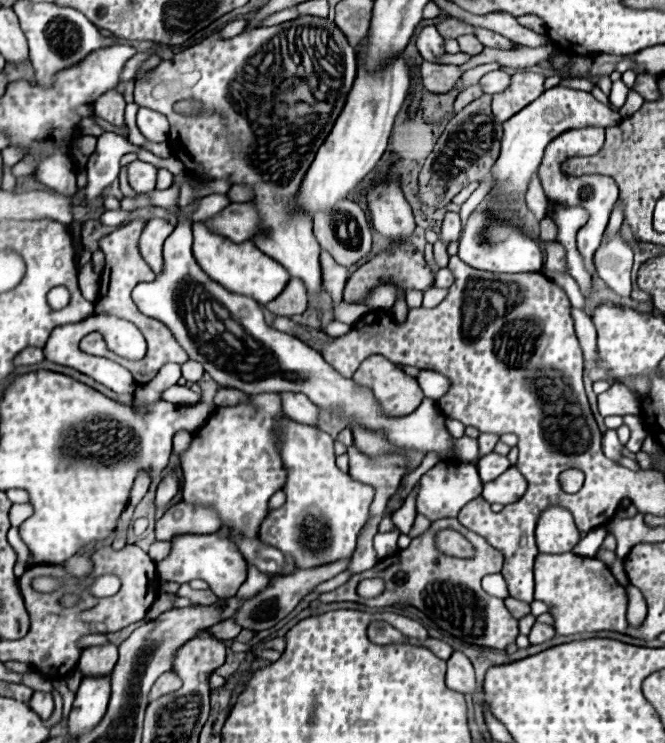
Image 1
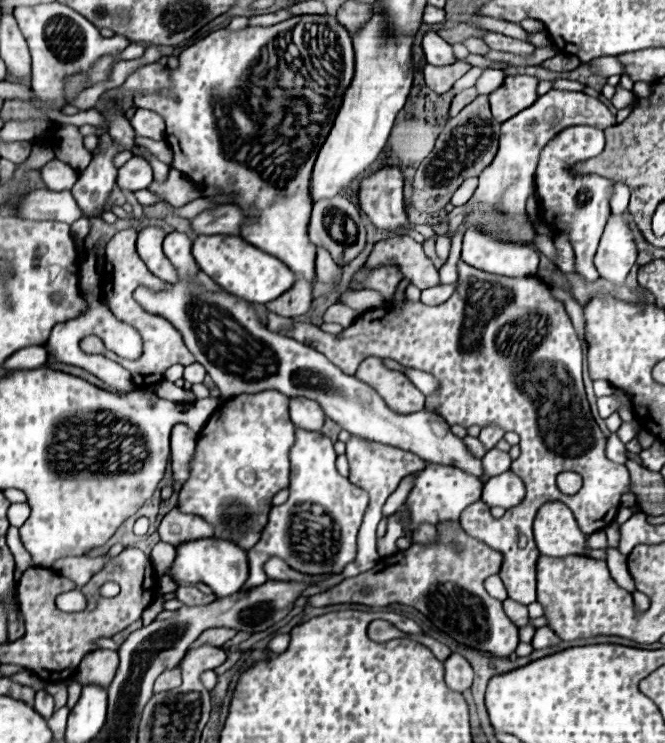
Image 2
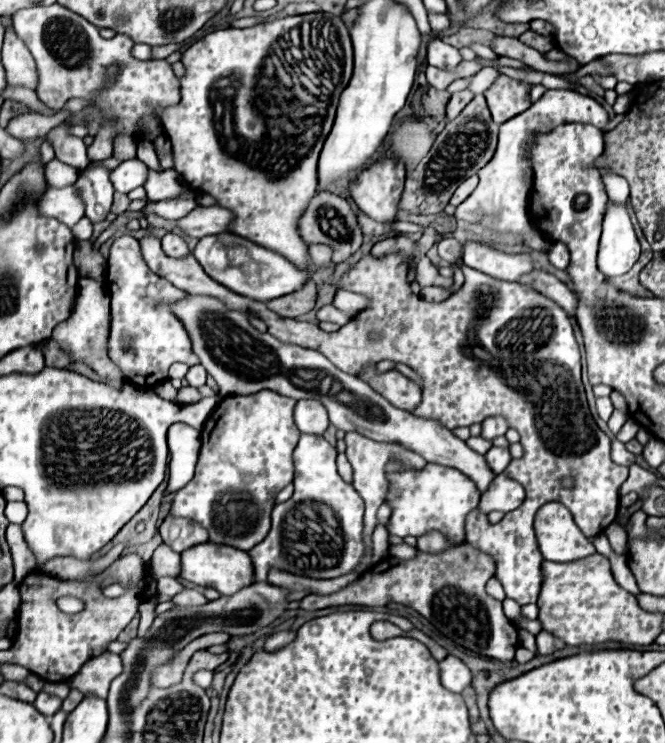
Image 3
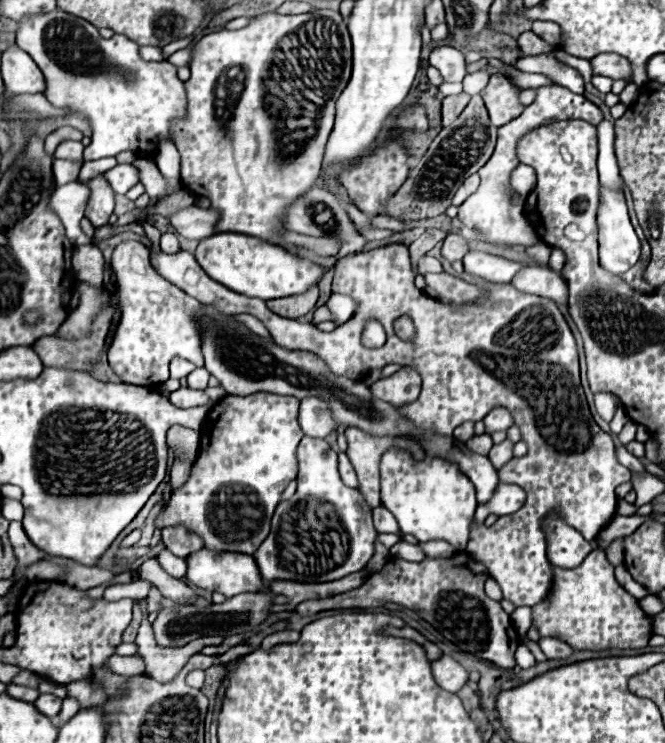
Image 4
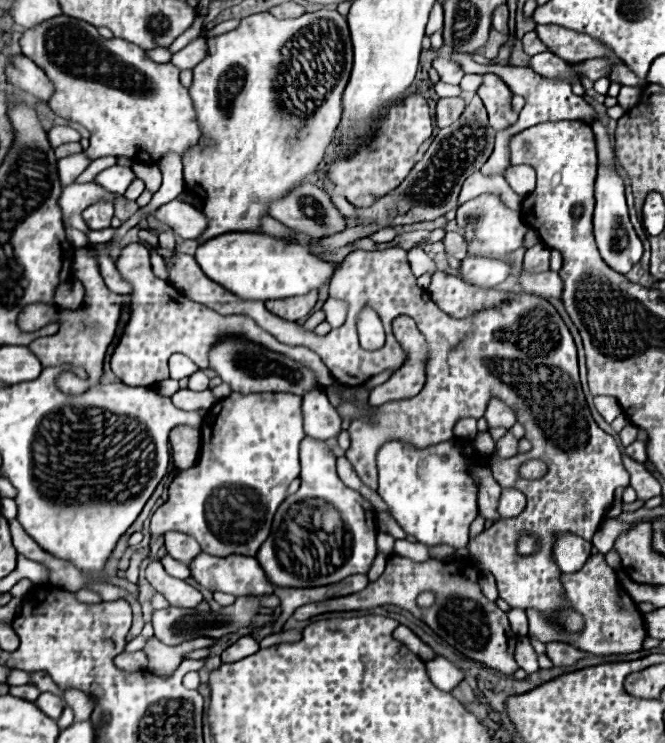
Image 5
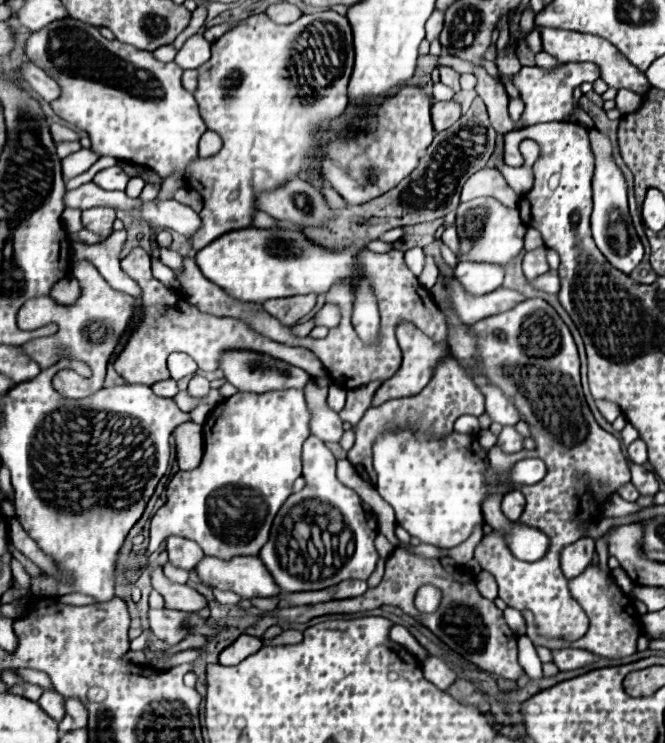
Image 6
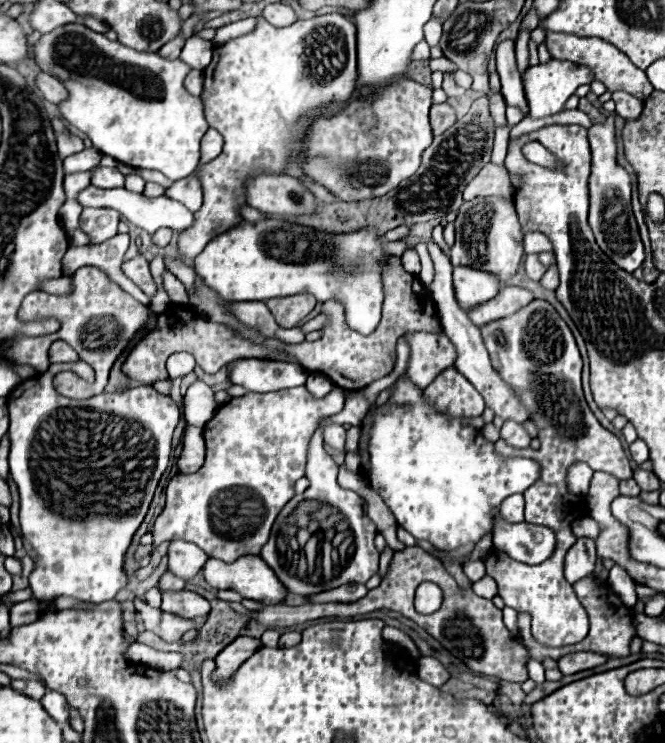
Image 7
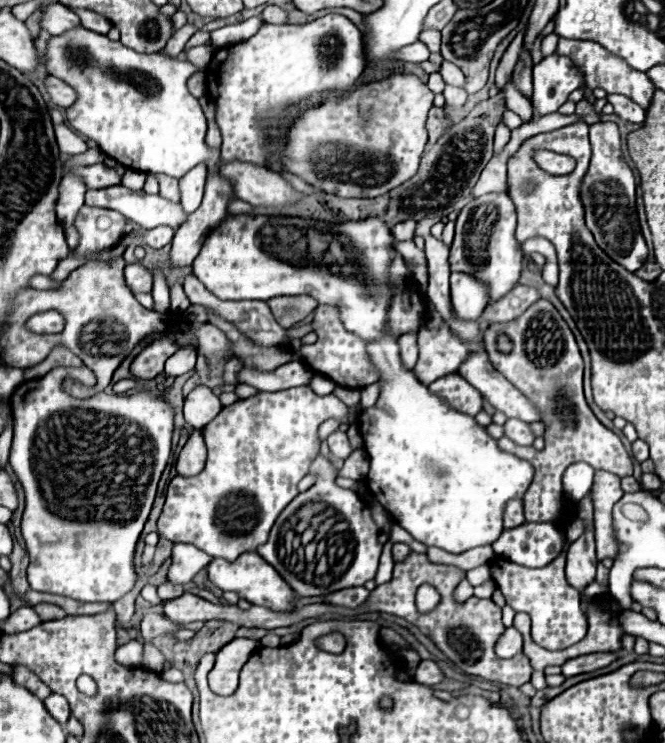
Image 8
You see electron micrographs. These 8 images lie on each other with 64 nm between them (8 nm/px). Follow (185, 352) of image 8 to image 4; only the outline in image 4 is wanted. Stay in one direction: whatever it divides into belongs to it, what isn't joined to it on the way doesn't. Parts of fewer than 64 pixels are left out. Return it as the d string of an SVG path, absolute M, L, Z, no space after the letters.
M174 358L174 360L170 362L170 376L172 376L172 378L184 378L184 376L188 376L194 368L196 368L196 366L190 364L188 360Z

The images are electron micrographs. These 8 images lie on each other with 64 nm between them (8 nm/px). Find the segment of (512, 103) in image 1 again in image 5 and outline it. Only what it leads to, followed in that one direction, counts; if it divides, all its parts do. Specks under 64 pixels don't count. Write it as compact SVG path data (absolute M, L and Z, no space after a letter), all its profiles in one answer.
M482 74L478 94L488 110L489 124L494 130L508 128L514 120L518 120L518 114L512 114L512 92L498 76Z

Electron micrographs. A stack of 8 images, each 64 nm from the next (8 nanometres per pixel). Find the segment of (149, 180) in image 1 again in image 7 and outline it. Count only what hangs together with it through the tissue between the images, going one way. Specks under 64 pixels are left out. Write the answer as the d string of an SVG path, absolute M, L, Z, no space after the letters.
M92 168L90 170L90 184L96 188L122 188L124 186L124 174L118 172L118 168Z

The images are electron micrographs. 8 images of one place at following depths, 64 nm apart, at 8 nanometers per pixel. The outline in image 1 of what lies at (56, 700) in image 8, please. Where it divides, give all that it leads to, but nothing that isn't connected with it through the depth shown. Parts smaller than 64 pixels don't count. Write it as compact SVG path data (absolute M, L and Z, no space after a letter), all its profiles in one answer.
M34 692L32 700L30 700L30 708L42 718L48 720L54 712L54 702L52 702L52 694L48 692Z

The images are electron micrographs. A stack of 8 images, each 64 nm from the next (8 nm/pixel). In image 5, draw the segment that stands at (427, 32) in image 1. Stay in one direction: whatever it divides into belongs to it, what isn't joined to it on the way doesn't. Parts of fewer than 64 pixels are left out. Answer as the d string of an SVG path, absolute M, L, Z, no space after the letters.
M450 54L448 56L438 56L434 60L434 68L436 68L439 74L440 81L445 83L450 83L453 85L458 85L464 76L463 70L450 60Z

